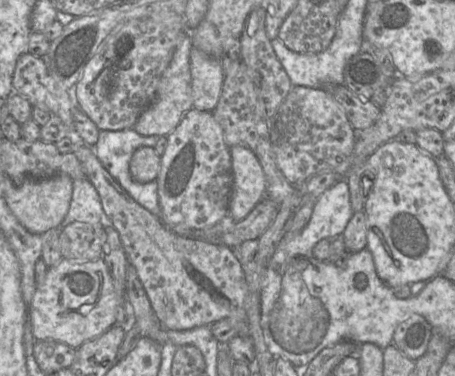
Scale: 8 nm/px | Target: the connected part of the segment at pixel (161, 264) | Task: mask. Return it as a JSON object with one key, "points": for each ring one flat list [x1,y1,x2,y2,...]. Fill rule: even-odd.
{"points":[[73,145,72,152,64,152,64,153,73,153,78,161,81,164,81,167,87,177,87,179,93,184,95,189,97,190,104,214,107,218,106,222,109,222,118,232,121,243,123,245,123,249,125,251,127,261,136,269,136,273,140,282,142,283,146,294,149,298,150,304,160,321,161,325,165,329,169,330,188,330,199,326,210,326,214,322,221,320,223,318,230,317,236,320,236,328,238,330,238,335,248,337,249,334,249,325,248,325,248,317,245,310,245,299,247,295,247,283,245,278,245,273,242,264,237,258,234,250,230,247,219,245,212,243,210,241,202,240,202,239,194,239,189,237,184,237,174,233,169,227,167,227,161,220,160,217,148,211,146,208,137,203,118,183,118,181,112,177,112,175,104,168,99,159,96,157,93,147,89,145]]}

